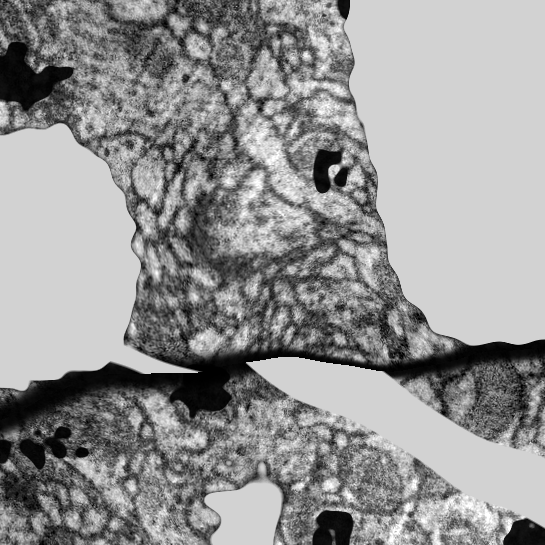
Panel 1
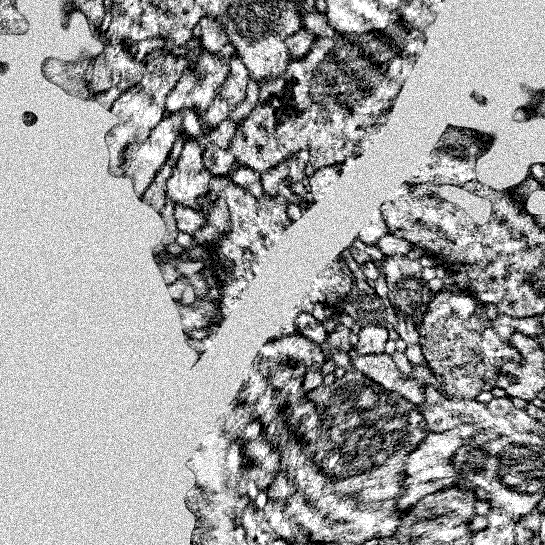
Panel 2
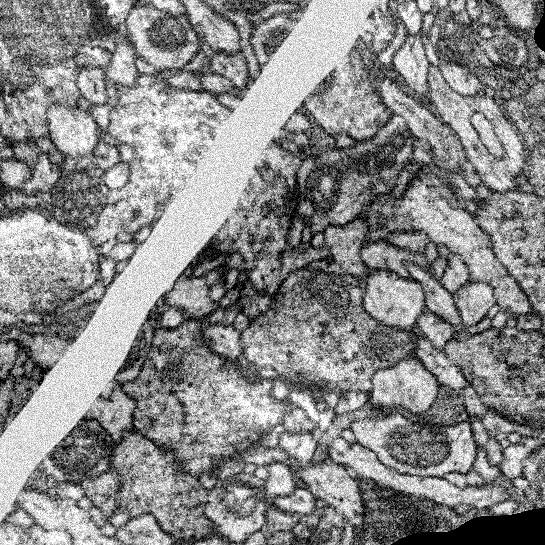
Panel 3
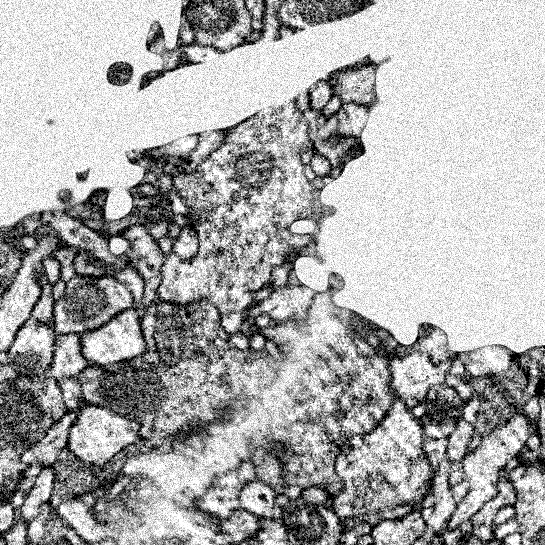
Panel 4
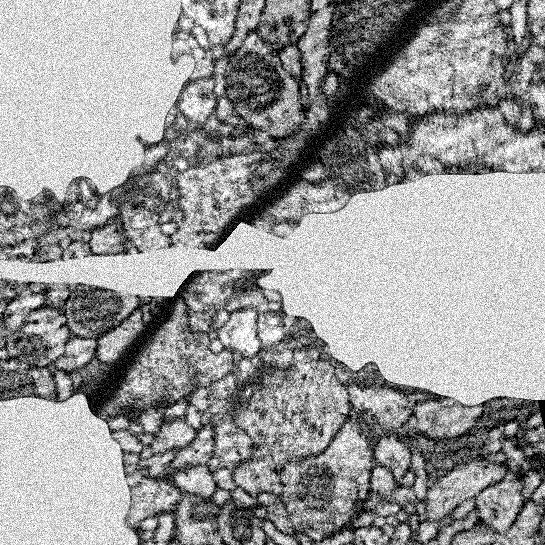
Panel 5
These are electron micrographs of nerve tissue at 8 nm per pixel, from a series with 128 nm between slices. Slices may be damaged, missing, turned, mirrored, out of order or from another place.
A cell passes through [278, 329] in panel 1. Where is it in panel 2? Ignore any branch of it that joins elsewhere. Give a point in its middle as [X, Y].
[297, 348]

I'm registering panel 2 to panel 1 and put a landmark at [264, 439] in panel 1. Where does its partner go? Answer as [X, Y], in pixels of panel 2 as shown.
[287, 509]

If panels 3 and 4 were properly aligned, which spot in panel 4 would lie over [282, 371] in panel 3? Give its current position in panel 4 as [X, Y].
[237, 396]

